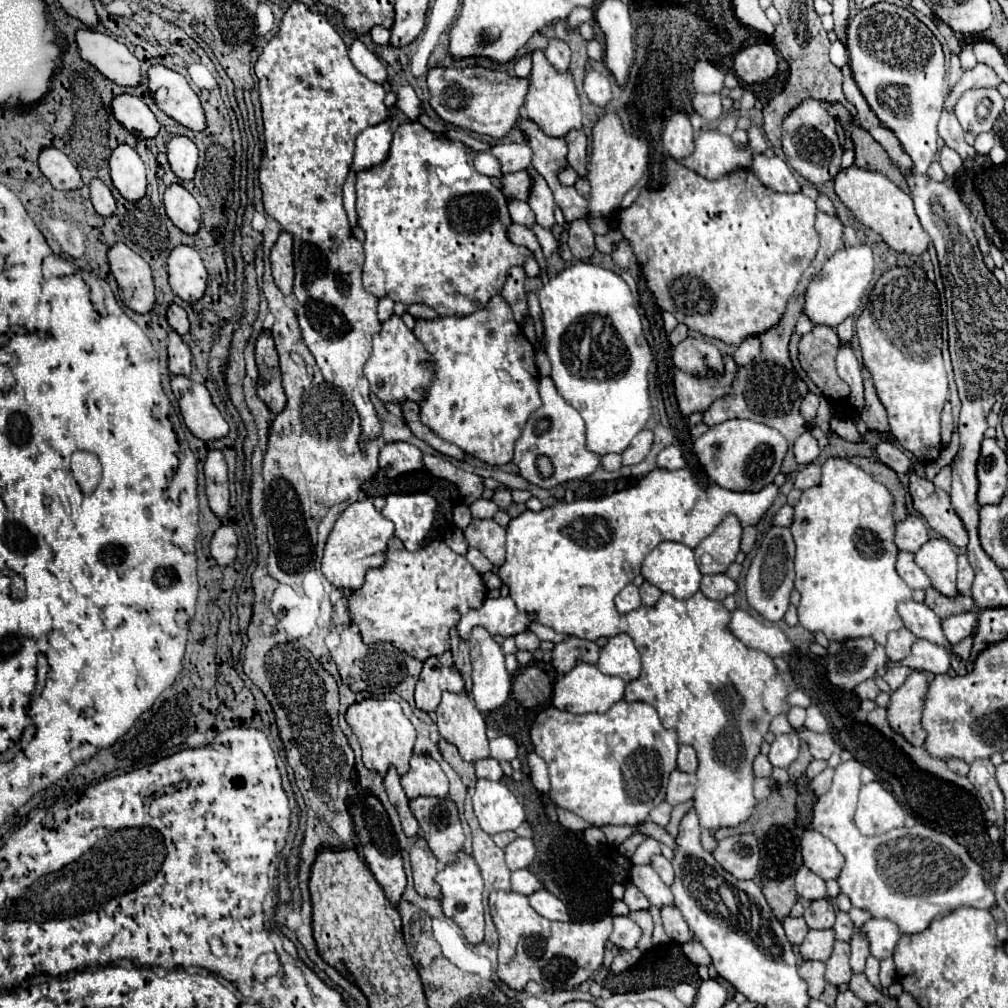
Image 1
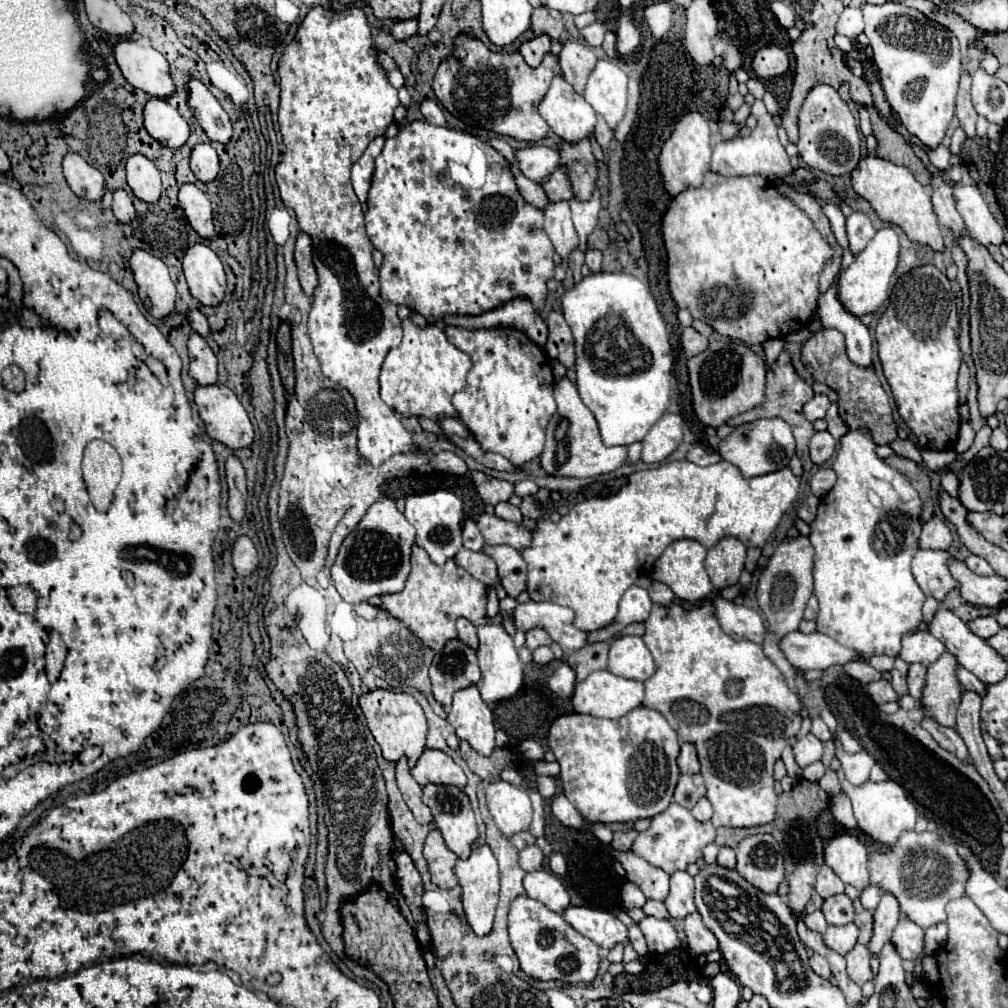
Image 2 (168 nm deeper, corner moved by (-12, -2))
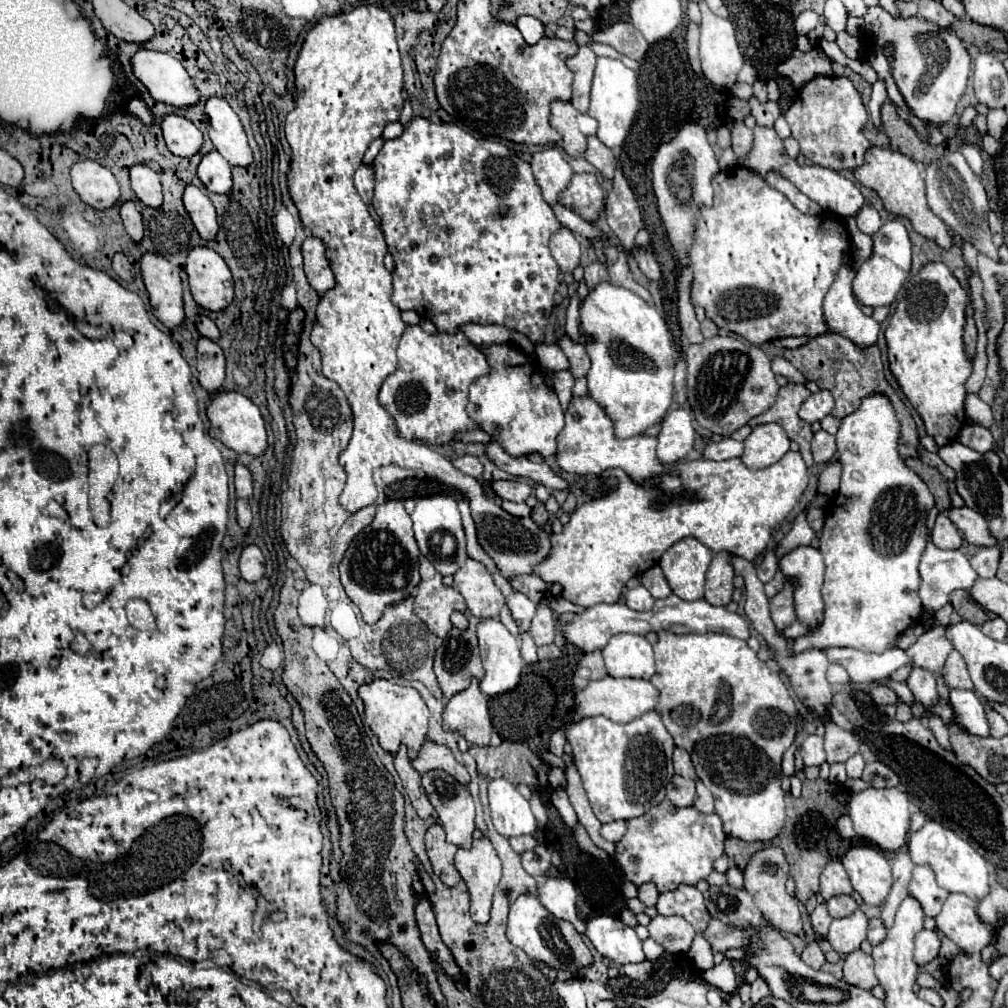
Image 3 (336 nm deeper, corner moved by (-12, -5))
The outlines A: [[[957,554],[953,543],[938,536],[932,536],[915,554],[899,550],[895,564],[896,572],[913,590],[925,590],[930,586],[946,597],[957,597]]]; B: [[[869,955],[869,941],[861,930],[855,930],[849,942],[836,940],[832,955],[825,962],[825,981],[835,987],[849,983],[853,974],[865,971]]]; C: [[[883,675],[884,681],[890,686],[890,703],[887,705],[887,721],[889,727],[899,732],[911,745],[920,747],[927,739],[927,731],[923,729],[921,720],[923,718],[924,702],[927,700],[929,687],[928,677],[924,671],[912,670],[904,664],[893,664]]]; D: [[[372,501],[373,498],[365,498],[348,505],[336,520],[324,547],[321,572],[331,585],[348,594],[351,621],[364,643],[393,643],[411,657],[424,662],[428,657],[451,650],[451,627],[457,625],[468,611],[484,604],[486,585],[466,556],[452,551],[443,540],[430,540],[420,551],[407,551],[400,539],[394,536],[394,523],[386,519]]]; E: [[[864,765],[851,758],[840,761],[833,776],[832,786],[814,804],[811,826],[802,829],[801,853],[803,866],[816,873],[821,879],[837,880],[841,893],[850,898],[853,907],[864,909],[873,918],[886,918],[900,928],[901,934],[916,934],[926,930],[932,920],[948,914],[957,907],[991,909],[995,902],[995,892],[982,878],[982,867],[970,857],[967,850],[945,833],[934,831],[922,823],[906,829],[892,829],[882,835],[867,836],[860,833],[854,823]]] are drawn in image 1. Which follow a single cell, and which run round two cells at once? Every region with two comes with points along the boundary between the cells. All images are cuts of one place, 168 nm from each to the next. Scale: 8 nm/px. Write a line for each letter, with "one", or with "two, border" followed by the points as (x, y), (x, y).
A: two, border (914, 554), (915, 562), (929, 578), (931, 585)
B: two, border (849, 942), (849, 965), (853, 973)
C: two, border (913, 670), (903, 682), (891, 692)
D: two, border (394, 536), (387, 545), (386, 561), (370, 569), (361, 586), (347, 593)
E: two, border (809, 827), (821, 832), (843, 857), (844, 865), (837, 879)

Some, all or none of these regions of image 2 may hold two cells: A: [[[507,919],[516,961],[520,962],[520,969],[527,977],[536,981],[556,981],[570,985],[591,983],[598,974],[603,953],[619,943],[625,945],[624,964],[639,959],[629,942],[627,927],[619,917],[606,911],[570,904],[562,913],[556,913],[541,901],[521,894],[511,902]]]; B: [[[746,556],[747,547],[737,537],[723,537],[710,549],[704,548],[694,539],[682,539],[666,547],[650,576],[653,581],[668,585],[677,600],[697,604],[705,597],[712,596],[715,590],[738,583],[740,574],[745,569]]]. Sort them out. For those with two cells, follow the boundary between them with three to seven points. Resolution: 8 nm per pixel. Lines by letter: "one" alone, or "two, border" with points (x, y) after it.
A: two, border (559, 913), (578, 932), (593, 940), (604, 951)
B: two, border (707, 549), (704, 558), (704, 568), (709, 581), (715, 589)

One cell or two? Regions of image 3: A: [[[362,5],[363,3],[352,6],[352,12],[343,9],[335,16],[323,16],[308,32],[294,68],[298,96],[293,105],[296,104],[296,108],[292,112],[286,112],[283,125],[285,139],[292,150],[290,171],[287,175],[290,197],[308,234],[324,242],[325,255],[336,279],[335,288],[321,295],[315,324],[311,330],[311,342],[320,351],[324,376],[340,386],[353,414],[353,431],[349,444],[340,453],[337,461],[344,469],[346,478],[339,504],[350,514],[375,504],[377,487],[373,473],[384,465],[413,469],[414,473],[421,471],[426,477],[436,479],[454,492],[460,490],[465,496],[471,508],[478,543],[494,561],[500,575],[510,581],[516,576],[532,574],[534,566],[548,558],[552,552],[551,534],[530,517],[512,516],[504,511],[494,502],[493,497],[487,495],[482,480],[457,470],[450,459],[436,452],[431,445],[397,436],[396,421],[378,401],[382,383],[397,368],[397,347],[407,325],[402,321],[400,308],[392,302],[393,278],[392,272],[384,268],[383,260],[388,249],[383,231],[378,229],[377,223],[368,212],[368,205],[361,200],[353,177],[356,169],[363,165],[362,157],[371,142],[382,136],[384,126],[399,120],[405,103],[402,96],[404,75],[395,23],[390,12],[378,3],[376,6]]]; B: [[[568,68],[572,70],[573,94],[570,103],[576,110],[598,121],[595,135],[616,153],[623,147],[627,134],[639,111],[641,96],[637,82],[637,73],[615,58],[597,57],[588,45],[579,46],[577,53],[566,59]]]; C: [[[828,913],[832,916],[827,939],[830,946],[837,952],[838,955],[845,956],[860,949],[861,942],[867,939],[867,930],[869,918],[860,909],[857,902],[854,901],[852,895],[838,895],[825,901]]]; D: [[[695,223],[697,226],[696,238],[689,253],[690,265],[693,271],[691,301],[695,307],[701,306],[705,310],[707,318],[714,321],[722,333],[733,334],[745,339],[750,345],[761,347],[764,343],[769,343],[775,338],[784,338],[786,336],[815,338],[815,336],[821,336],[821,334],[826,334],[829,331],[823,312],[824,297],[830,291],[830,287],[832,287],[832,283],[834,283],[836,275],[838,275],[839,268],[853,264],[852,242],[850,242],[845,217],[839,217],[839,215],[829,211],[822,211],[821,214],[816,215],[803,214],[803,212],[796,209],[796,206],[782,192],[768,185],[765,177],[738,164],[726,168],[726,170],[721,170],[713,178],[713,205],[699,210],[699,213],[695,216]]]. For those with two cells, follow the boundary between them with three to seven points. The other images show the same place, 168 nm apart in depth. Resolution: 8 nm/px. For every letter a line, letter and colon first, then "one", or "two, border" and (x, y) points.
A: one
B: two, border (597, 57), (590, 84), (588, 112)
C: two, border (859, 907), (847, 915), (833, 919)
D: one

